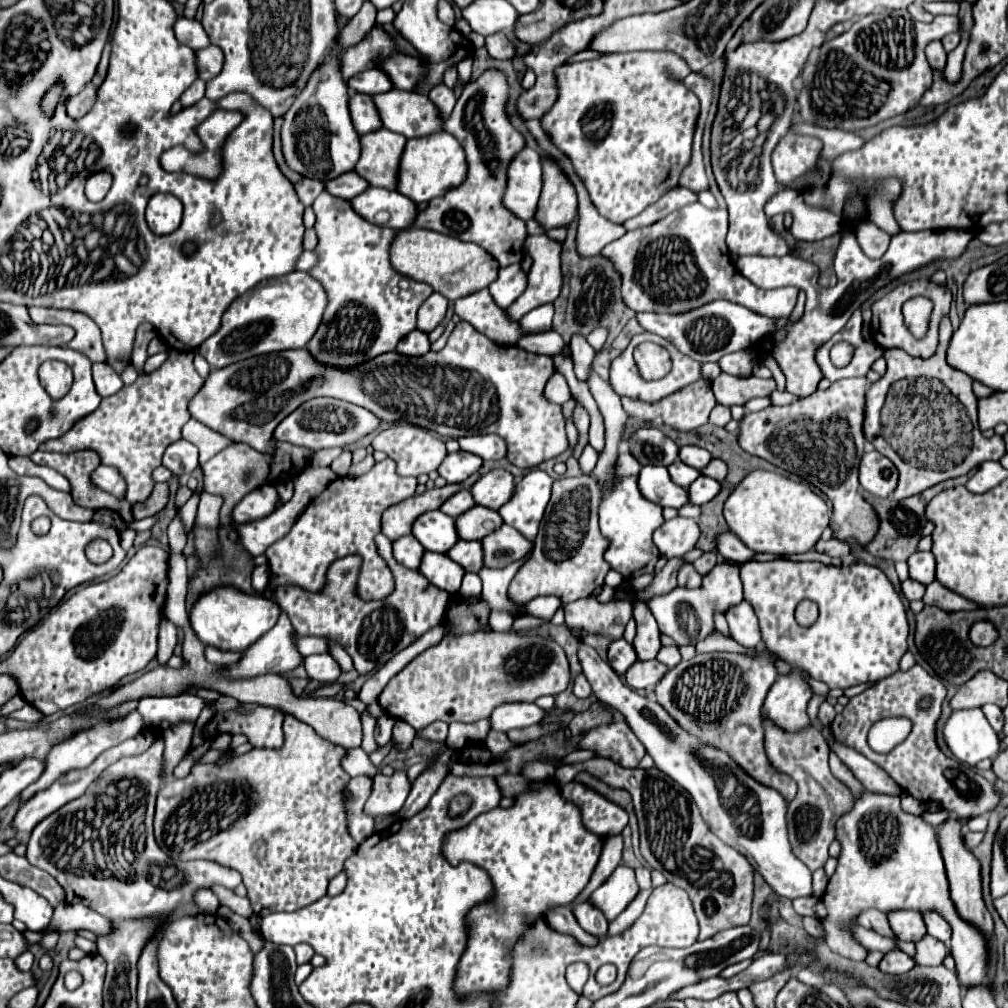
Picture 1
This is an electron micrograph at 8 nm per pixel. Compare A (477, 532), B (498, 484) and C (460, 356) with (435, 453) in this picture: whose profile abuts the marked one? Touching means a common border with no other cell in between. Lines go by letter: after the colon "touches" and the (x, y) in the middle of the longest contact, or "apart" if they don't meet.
A: apart
B: apart
C: touches (422, 427)

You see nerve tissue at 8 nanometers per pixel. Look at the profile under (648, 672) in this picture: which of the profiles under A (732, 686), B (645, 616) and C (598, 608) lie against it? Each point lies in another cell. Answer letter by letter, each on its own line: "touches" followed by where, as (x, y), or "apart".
A: touches (659, 680)
B: touches (647, 660)
C: apart

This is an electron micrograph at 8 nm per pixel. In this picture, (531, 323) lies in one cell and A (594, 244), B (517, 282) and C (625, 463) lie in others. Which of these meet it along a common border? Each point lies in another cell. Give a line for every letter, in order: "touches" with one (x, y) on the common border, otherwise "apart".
A: apart
B: apart
C: apart

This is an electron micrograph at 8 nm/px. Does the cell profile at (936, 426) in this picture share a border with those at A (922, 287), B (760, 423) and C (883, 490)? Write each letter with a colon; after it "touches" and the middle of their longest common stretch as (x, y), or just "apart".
A: touches (920, 357)
B: touches (864, 416)
C: touches (892, 464)

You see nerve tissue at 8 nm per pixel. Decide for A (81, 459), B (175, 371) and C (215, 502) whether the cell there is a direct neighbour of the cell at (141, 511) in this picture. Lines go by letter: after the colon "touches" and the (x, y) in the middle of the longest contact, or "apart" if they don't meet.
A: touches (132, 512)
B: touches (148, 497)
C: apart

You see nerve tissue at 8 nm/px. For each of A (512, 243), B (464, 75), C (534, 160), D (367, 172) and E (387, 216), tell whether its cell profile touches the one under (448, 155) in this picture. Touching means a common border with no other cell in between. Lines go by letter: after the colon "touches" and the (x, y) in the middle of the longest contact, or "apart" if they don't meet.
A: touches (465, 161)
B: apart
C: apart
D: touches (398, 164)
E: touches (406, 197)

